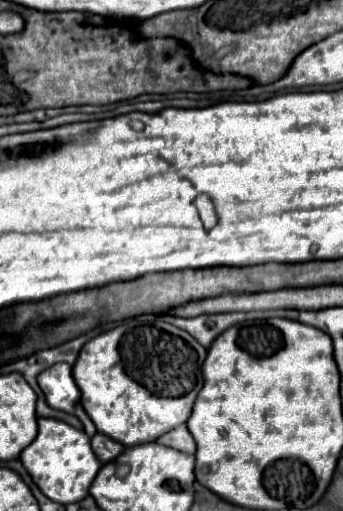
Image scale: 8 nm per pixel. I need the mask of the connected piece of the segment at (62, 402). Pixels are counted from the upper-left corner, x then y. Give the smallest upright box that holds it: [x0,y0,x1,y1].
[38,363,96,437]

